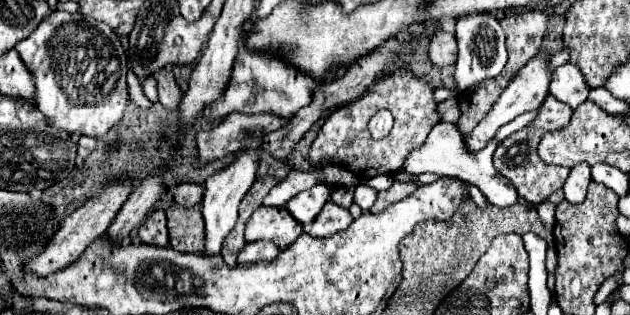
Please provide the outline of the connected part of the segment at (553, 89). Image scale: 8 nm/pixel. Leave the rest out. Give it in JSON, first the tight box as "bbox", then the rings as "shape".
{"bbox":[549,64,589,110],"shape":[[[563,64],[561,68],[553,70],[553,82],[549,84],[549,94],[565,104],[569,104],[573,110],[587,100],[589,86],[585,84],[585,78],[581,72],[577,72],[577,66]]]}

